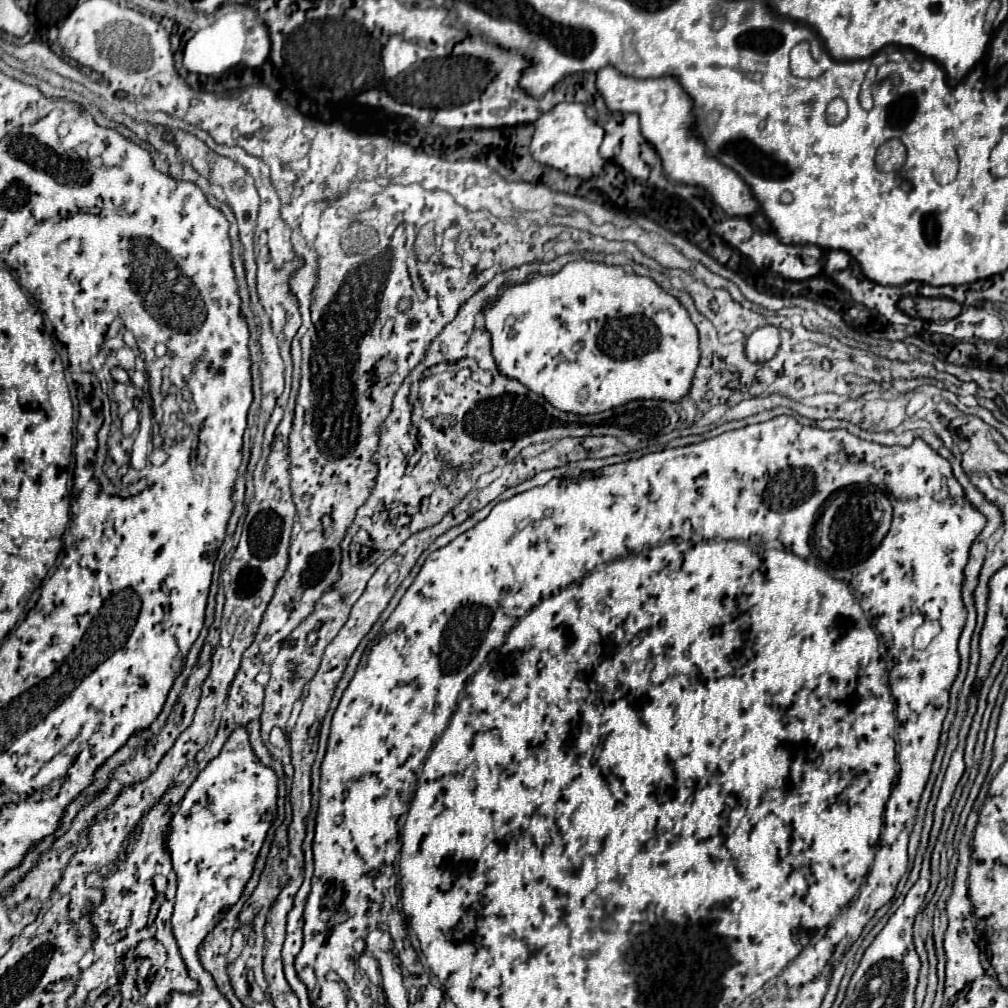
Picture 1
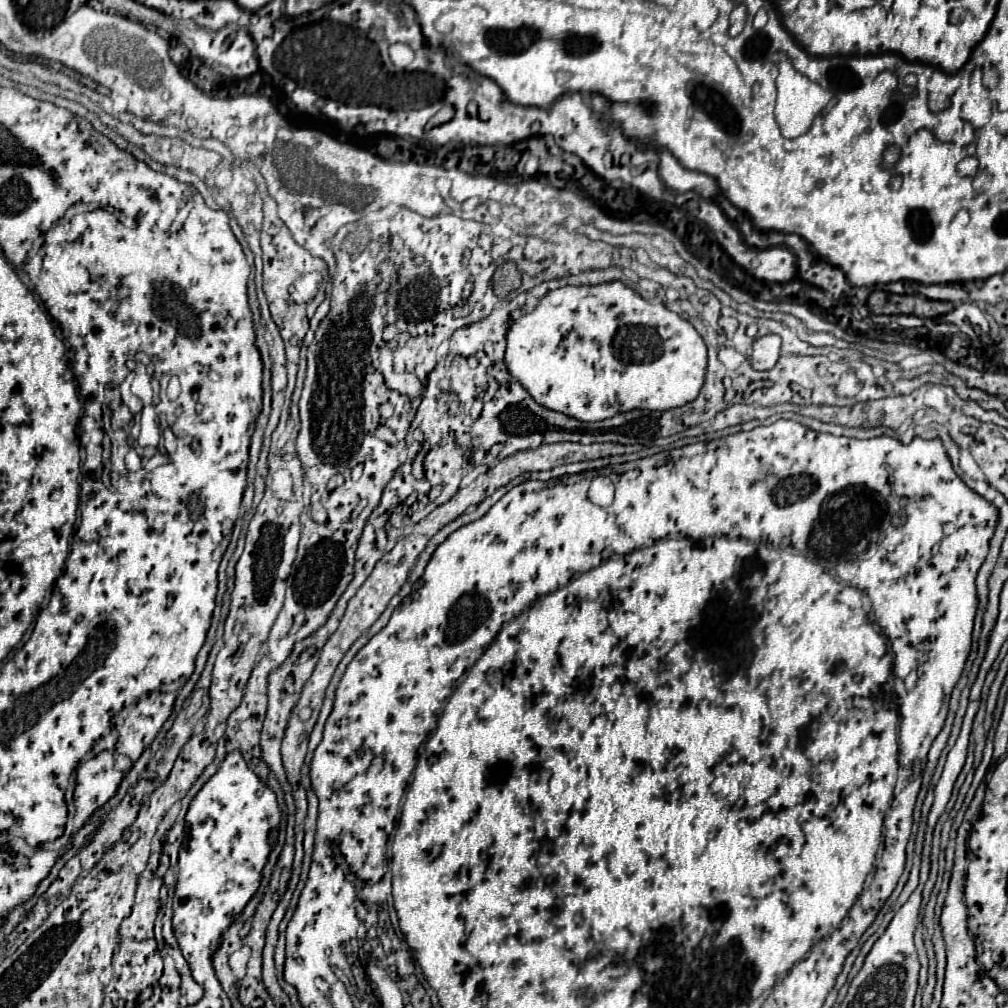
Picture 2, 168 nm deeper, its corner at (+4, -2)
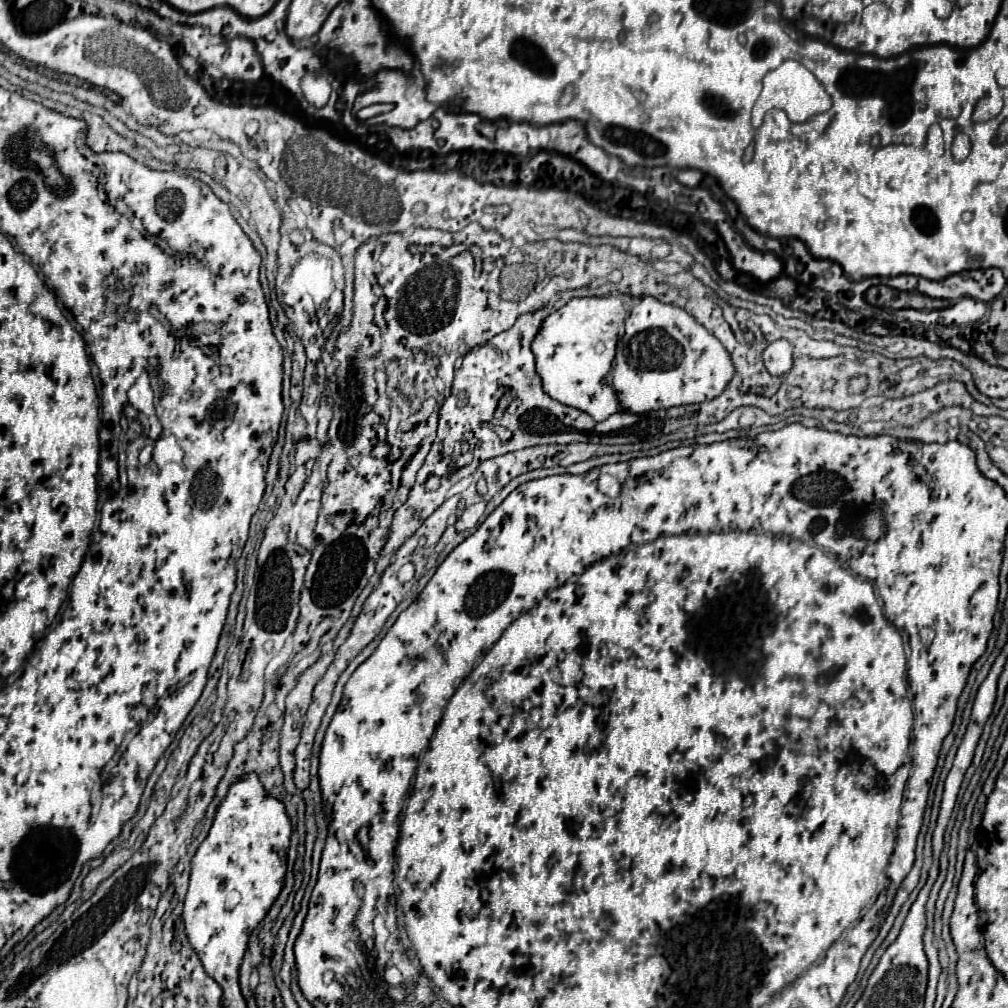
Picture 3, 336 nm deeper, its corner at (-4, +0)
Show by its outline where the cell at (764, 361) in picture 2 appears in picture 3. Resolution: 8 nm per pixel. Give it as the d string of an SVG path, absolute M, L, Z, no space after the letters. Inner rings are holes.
M773 341L765 353L763 353L763 359L765 359L765 367L771 375L779 377L779 375L785 375L791 367L793 367L793 359L791 359L791 353L793 353L793 347L789 341Z

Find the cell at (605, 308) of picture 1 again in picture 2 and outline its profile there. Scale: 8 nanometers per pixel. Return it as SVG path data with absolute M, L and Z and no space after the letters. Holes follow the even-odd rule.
M611 281L611 283L599 283L599 285L569 285L569 287L559 287L549 291L545 297L539 299L539 303L535 305L533 311L525 313L523 309L513 311L513 315L509 315L509 327L507 327L507 349L505 349L505 367L507 371L529 391L529 395L543 407L565 413L573 419L579 421L603 421L609 419L617 413L623 411L631 411L631 409L651 409L651 411L667 411L667 409L675 409L681 407L689 401L693 401L703 385L705 379L705 369L707 369L707 347L705 341L701 339L701 335L695 331L695 327L685 321L683 317L679 317L677 313L669 311L663 303L649 303L645 301L639 293L635 293L631 287L627 287L621 281Z

